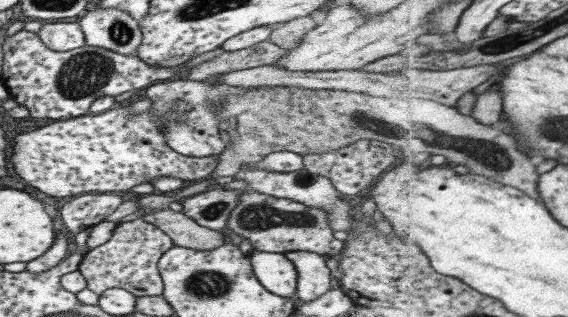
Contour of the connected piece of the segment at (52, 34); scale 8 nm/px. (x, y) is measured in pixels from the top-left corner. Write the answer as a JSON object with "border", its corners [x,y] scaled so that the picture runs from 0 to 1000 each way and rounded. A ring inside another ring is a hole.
{"border":[[[134,69],[77,73],[65,107],[69,126],[95,164],[118,164],[153,142],[141,73]]]}

